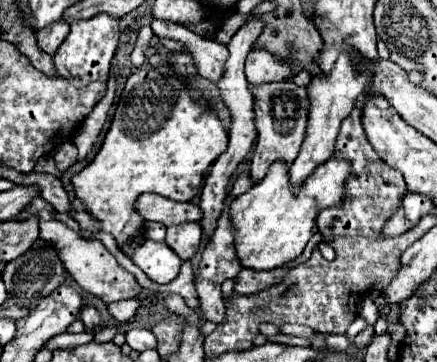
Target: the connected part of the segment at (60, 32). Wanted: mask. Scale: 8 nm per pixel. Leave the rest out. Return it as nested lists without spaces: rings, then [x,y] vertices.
[[[56,22],[56,24],[50,24],[48,28],[40,28],[40,30],[36,32],[38,48],[40,48],[42,52],[46,52],[46,54],[52,56],[52,54],[60,48],[60,44],[62,44],[64,38],[68,36],[68,32],[70,32],[70,26],[64,24],[64,22]]]

